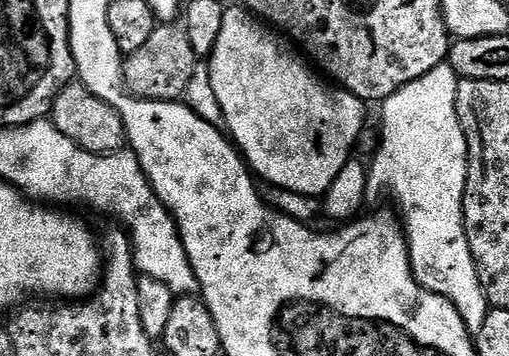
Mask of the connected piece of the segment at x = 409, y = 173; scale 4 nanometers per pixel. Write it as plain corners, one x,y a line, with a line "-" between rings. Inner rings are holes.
450,63
437,65
429,74
409,82
397,90
388,100
382,101
383,137
375,152
375,161
370,161
367,177
367,192
392,192
399,203
405,235
411,249
411,269
422,288
441,294
452,300
463,315
468,328
477,334
489,311
483,283
479,281
479,268
467,241
463,225
463,199
467,197
467,132
459,121
459,84
461,77
451,69

